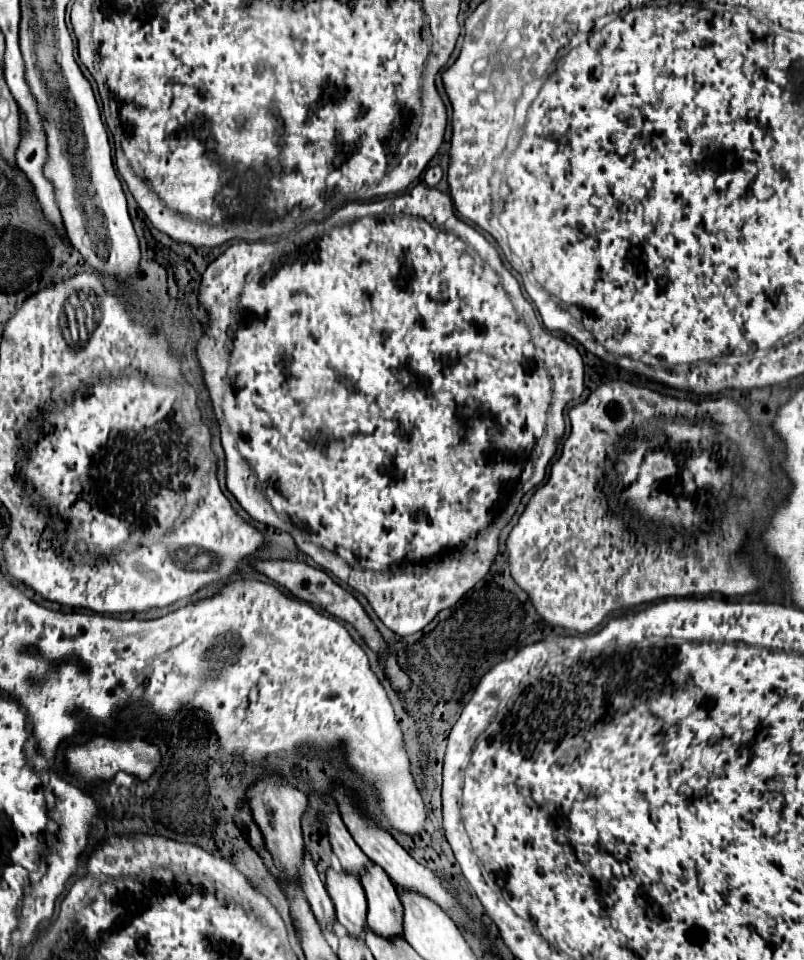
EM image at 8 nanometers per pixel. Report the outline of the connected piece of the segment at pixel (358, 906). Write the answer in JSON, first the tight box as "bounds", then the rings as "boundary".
{"bounds":[325,868,367,936],"boundary":[[[329,868],[325,874],[325,886],[335,904],[337,920],[347,928],[349,934],[361,936],[367,928],[367,900],[359,878],[353,878],[353,874],[347,874],[347,870]]]}

